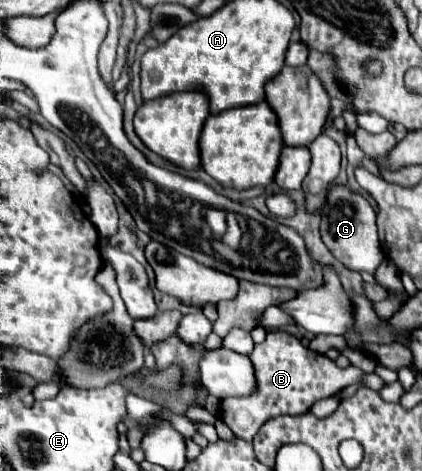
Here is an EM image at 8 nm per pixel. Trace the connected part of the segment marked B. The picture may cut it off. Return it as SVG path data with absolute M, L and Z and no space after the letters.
M285 330L269 332L265 342L255 344L253 352L247 358L253 362L257 388L249 396L221 400L219 412L221 412L221 420L233 430L233 434L249 442L269 418L279 414L301 416L309 412L317 400L339 394L343 388L357 384L363 376L363 372L355 366L343 370L327 356L305 348L293 334Z

